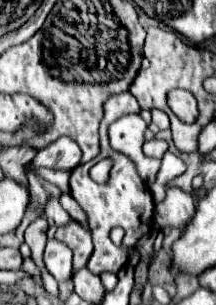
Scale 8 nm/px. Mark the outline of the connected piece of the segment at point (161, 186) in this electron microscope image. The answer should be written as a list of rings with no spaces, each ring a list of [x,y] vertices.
[[[167,151],[167,155],[163,155],[163,159],[161,159],[161,169],[159,169],[159,173],[157,173],[157,179],[155,179],[155,183],[151,185],[155,203],[159,203],[159,201],[165,199],[165,191],[167,191],[169,183],[171,183],[175,177],[183,175],[185,169],[187,169],[187,167],[185,167],[185,163],[181,161],[181,157],[173,155],[171,151]]]

